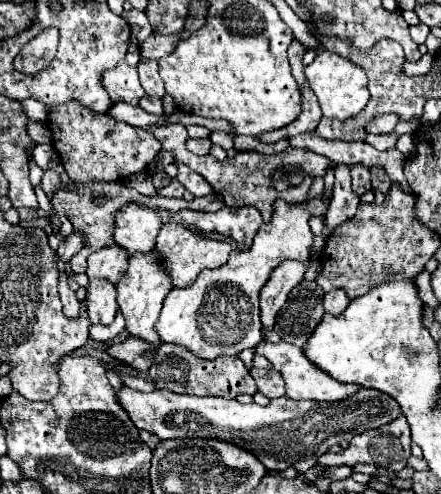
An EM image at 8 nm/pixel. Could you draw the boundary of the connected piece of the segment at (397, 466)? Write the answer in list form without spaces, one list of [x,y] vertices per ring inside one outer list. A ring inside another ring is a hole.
[[[401,414],[397,420],[393,420],[393,424],[385,424],[385,428],[375,428],[373,432],[363,432],[361,436],[353,436],[353,440],[349,442],[349,448],[341,450],[339,454],[333,454],[333,452],[321,454],[319,464],[335,468],[343,464],[355,466],[363,462],[363,464],[373,464],[377,468],[385,468],[387,472],[399,472],[405,468],[405,462],[409,456],[411,456],[411,434],[409,434],[409,424]]]

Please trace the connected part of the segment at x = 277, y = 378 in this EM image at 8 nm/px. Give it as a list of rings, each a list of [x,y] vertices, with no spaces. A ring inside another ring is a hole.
[[[253,367],[250,373],[256,382],[257,390],[269,399],[285,395],[285,382],[279,372]]]

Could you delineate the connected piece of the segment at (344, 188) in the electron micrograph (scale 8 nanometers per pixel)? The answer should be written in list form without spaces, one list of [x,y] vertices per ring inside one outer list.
[[[337,164],[335,166],[335,186],[333,186],[333,200],[329,202],[327,214],[325,214],[325,224],[327,228],[337,228],[351,216],[355,216],[359,206],[359,196],[351,192],[351,176],[349,176],[349,166],[347,164]]]

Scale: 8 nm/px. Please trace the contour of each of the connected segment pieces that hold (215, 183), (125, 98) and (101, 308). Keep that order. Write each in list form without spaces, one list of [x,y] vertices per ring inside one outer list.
[[[169,124],[169,128],[151,128],[151,132],[161,140],[163,148],[175,154],[175,160],[181,160],[185,166],[199,172],[213,188],[217,196],[231,208],[253,206],[261,212],[263,222],[269,222],[273,216],[275,200],[285,200],[287,204],[301,204],[307,198],[307,192],[313,184],[313,176],[307,170],[327,170],[329,160],[321,154],[313,154],[309,150],[287,148],[279,154],[261,154],[261,152],[237,152],[233,158],[217,160],[215,156],[197,156],[185,148],[187,130],[183,124]]]
[[[125,60],[117,64],[117,68],[103,72],[101,84],[113,104],[127,102],[135,106],[145,96],[145,90],[141,88],[141,82],[137,76],[137,68],[129,66]]]
[[[89,280],[87,286],[87,304],[89,304],[89,318],[93,324],[111,324],[119,310],[115,302],[115,286],[109,280]]]

